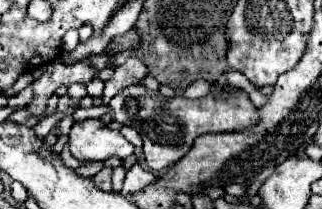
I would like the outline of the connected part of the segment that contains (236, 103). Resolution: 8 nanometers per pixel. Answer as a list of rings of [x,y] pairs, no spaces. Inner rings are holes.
[[[235,92],[231,98],[213,98],[203,96],[199,100],[187,100],[187,98],[131,98],[131,94],[117,94],[109,102],[111,112],[115,114],[117,122],[123,122],[131,128],[135,128],[143,138],[143,150],[145,150],[145,162],[151,170],[165,170],[177,160],[181,160],[193,146],[195,138],[207,132],[239,132],[255,126],[259,122],[257,108],[249,100],[245,92]]]

